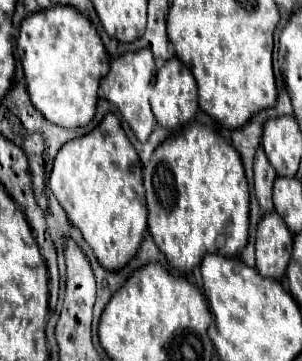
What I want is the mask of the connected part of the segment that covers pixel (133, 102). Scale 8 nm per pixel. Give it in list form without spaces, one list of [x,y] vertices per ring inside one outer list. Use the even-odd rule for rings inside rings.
[[[150,50],[126,52],[126,54],[118,56],[116,60],[112,60],[108,76],[102,78],[102,82],[100,82],[100,90],[102,90],[104,98],[120,110],[120,114],[124,116],[130,130],[136,134],[136,138],[140,142],[148,140],[148,136],[152,134],[152,128],[156,124],[152,106],[150,106],[150,86],[152,86],[154,74],[156,74],[156,62],[154,62],[154,56],[150,54]]]

